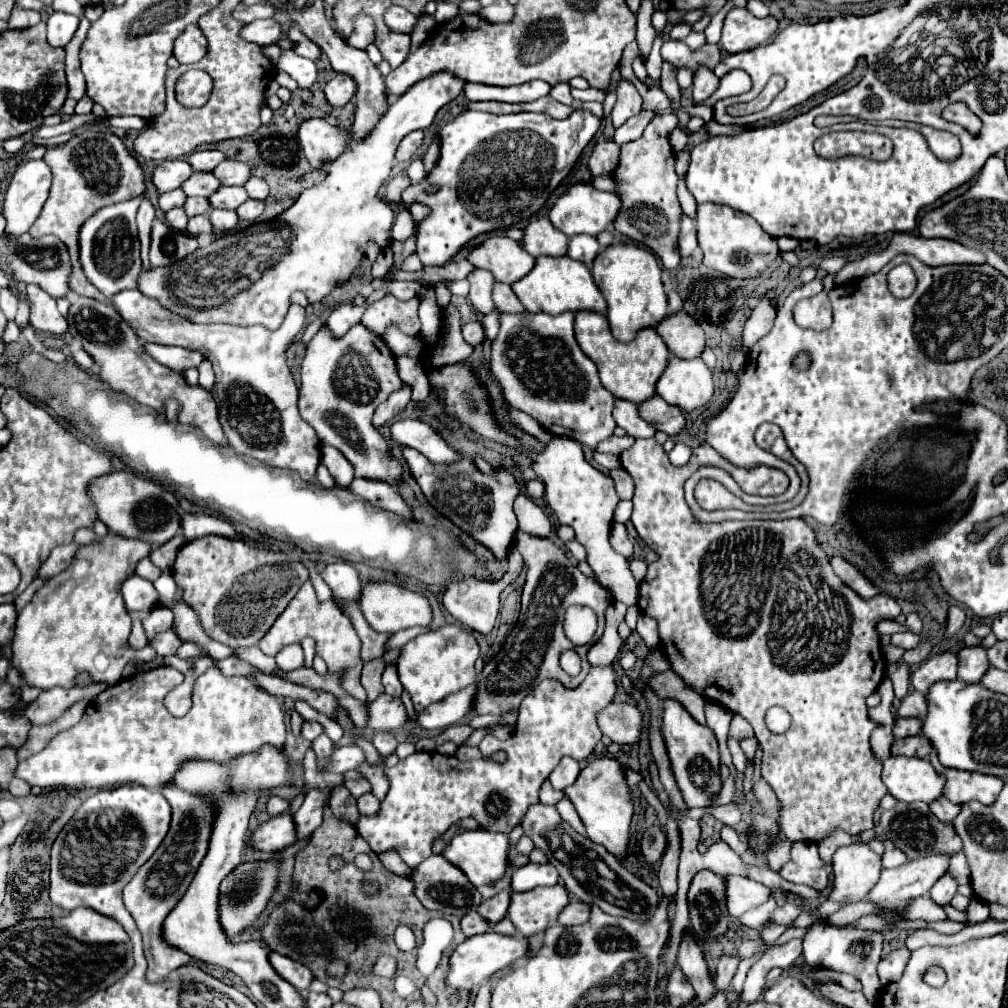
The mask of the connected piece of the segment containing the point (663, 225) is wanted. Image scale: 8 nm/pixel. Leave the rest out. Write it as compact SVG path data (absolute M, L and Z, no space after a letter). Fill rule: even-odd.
M673 113L655 115L643 137L621 147L621 161L613 173L617 195L623 201L623 209L615 219L615 229L629 239L649 247L661 259L665 269L675 269L681 259L677 251L677 237L683 211L677 201L675 155L669 145L669 133L677 125L679 117Z

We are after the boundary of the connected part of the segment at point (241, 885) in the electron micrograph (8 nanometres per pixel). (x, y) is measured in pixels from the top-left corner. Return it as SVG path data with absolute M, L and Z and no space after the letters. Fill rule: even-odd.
M257 861L257 863L241 863L221 885L219 897L219 911L221 911L221 925L227 929L229 937L237 937L243 933L257 915L265 909L275 885L277 885L277 863L275 861Z

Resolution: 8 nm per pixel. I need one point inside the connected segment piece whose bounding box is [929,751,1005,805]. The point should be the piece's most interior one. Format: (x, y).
(962, 786)

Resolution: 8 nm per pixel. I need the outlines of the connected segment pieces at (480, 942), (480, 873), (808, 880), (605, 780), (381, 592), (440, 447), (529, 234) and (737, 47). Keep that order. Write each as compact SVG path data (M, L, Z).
M487 931L483 935L475 935L465 939L451 955L451 971L445 983L451 991L475 991L483 981L487 981L493 973L509 967L517 959L527 957L529 953L529 939L527 937L505 937L495 931Z
M485 829L455 835L451 839L451 843L447 845L447 849L443 851L443 855L453 865L459 865L459 869L463 869L463 873L469 877L469 881L475 887L489 885L489 883L495 883L497 879L501 879L509 867L509 853L511 853L509 835L493 833L493 831L485 831Z
M795 841L791 847L791 859L779 875L789 883L801 881L801 885L815 885L815 889L825 889L829 885L831 869L831 865L823 865L817 845Z
M607 755L591 759L589 765L581 769L575 785L565 789L565 795L573 801L589 839L623 861L629 849L629 825L633 817L633 795L625 779L625 763Z
M373 581L367 583L361 589L359 605L363 609L363 615L371 623L371 627L375 631L381 631L381 633L397 633L397 631L407 629L407 627L431 623L429 601L421 593L415 593L411 589L405 589L405 587L399 587L393 583L373 583Z
M399 419L391 425L391 437L401 443L403 447L417 449L421 455L425 455L431 463L451 465L459 461L461 453L455 451L437 429L433 429L429 423L421 419Z
M545 217L529 223L523 237L523 245L533 257L563 257L567 255L567 243L569 237L555 229L555 225L551 225L551 221Z
M731 9L725 17L723 35L719 45L727 53L749 51L769 39L773 39L779 31L779 23L775 17L755 17L747 9Z

